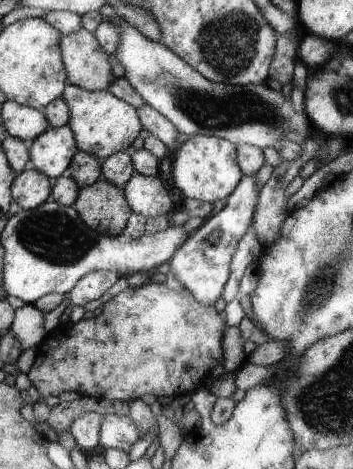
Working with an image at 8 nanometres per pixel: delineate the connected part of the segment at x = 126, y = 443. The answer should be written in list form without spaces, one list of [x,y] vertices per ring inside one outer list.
[[[100,411],[102,415],[102,422],[99,432],[99,447],[102,451],[106,451],[109,448],[124,451],[129,453],[132,444],[140,439],[141,431],[136,427],[136,421],[132,420],[129,416],[116,416],[106,414]]]

